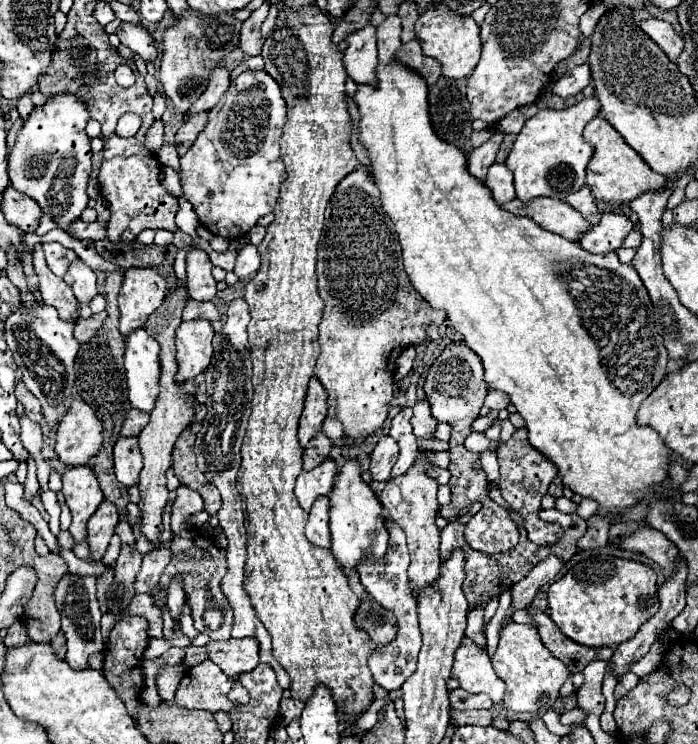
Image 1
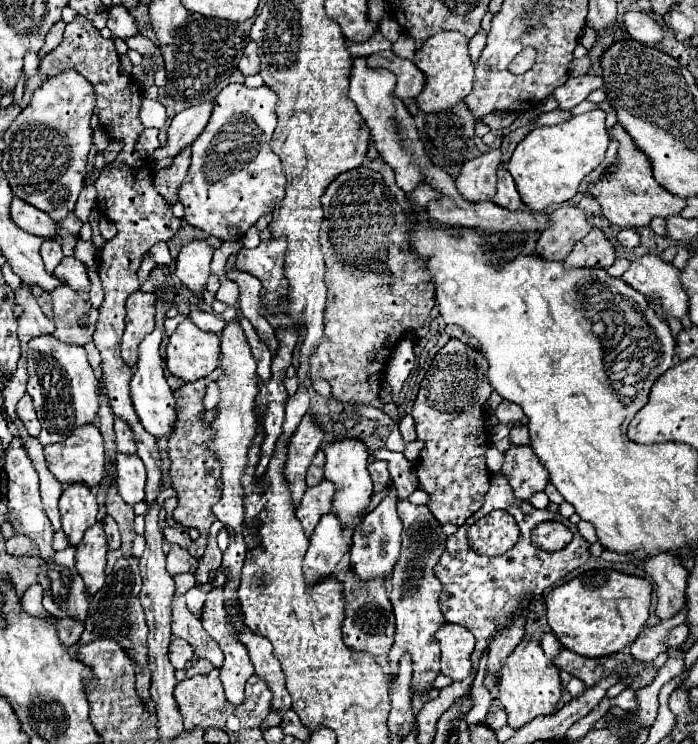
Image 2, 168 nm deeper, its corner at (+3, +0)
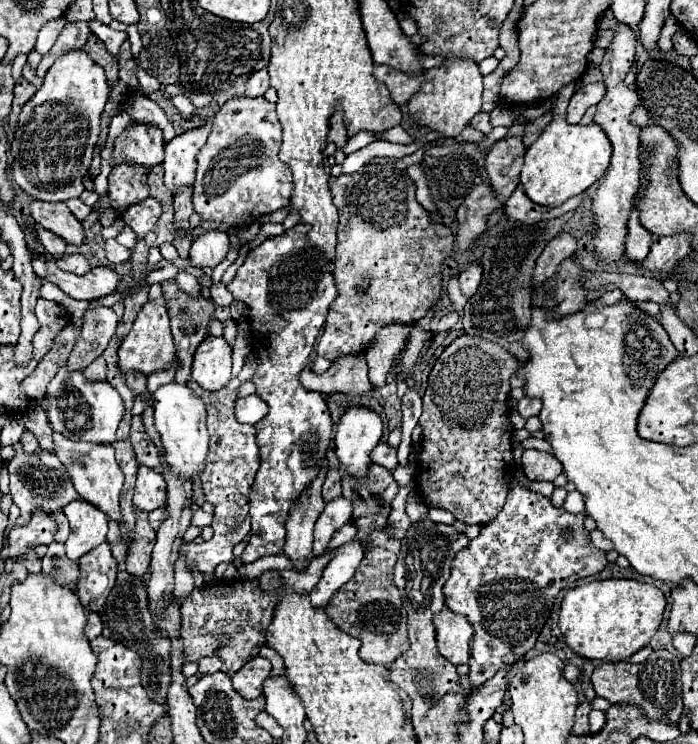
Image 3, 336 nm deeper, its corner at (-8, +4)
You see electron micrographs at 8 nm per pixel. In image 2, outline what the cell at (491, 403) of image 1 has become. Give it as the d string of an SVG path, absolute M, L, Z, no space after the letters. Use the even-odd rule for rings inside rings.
M502 400L494 414L504 424L516 424L516 422L520 422L524 418L522 408L518 404L514 404L514 402L508 402L508 400Z

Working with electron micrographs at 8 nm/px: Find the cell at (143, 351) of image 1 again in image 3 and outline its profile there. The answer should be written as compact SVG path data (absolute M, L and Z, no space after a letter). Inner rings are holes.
M165 384L153 392L153 408L155 408L155 428L161 434L161 442L165 448L167 462L175 468L175 472L187 480L199 478L203 470L203 460L209 448L209 434L205 426L205 404L203 400L187 386L181 384Z

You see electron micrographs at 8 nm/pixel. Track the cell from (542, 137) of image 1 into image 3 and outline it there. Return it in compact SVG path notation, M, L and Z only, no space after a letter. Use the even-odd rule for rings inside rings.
M551 120L551 126L545 128L539 134L539 138L525 150L521 184L525 188L525 194L533 202L555 208L555 206L561 206L563 202L567 202L571 196L577 196L583 190L587 190L595 180L603 178L605 170L609 168L609 160L611 160L611 142L607 140L607 134L603 128L599 128L599 124L591 122L587 126L581 126L581 124L569 124L567 120Z

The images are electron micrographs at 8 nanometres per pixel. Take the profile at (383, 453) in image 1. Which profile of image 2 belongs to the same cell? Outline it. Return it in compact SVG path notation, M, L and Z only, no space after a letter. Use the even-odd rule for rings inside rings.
M374 460L370 464L370 476L372 476L372 482L374 482L374 494L382 492L388 486L388 482L390 482L388 464L382 462L382 460Z

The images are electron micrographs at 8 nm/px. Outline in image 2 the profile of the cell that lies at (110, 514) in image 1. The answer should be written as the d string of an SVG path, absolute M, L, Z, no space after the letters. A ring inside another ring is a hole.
M98 522L84 534L82 542L76 548L76 570L86 584L88 596L96 594L104 584L104 568L106 568L106 536L104 526Z

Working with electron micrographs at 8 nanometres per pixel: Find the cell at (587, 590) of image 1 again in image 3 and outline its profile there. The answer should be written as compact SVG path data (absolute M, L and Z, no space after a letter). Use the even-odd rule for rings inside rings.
M629 578L593 580L567 590L559 610L559 628L567 646L581 658L603 662L629 660L653 638L663 620L665 604L665 594L653 584Z

